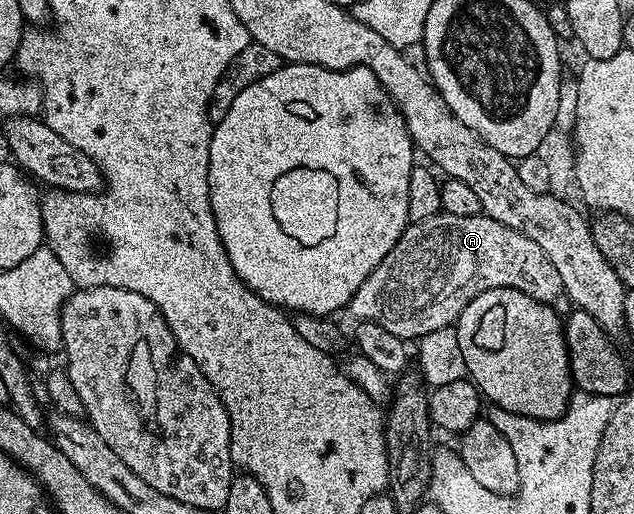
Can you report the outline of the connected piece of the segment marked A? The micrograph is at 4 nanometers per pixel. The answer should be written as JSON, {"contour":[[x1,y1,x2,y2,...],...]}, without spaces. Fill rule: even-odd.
{"contour":[[440,212,429,216,429,220,407,225,402,236,389,248,385,260,381,260,381,264,369,272,365,284,357,288,350,300,349,311,359,322,381,324,381,328,393,336,418,340,429,332,437,332,437,328,451,326,458,319,459,313,467,307,469,300,493,288,513,288,544,304,554,303,554,298,563,294,557,268,549,264,545,252,541,252,541,248,537,248,529,236,521,236,521,232,482,212,477,216,453,216]]}

